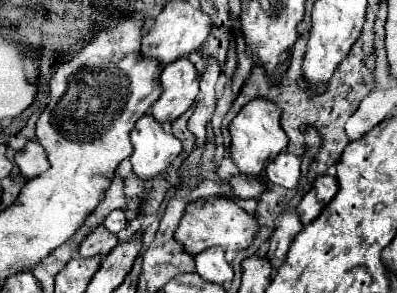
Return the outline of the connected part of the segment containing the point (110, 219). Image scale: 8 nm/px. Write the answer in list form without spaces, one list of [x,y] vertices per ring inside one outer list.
[[[115,209],[107,215],[105,223],[103,223],[111,233],[119,233],[125,225],[127,225],[127,219],[125,219],[125,211],[123,209]]]

